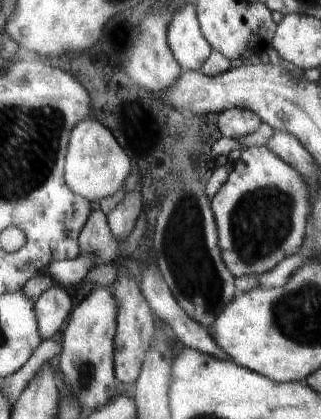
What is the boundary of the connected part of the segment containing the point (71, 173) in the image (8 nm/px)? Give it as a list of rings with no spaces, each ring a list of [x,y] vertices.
[[[85,119],[75,126],[68,142],[67,159],[64,161],[64,178],[75,194],[88,199],[92,205],[97,204],[101,198],[117,192],[129,172],[131,164],[127,154],[103,124]]]

